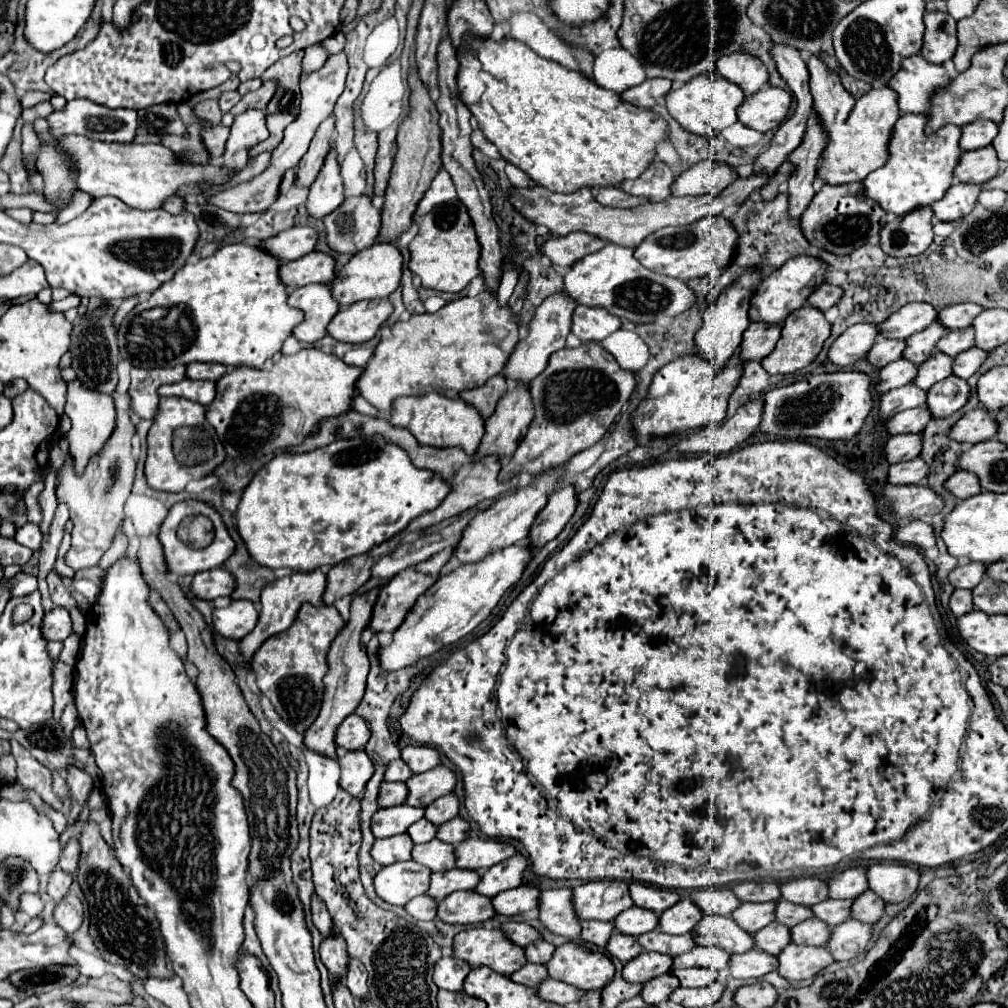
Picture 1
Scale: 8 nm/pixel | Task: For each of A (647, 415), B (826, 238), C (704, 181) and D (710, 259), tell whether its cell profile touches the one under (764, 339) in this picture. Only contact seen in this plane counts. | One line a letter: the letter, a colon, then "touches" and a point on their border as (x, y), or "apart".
A: touches (740, 356)
B: apart
C: apart
D: apart

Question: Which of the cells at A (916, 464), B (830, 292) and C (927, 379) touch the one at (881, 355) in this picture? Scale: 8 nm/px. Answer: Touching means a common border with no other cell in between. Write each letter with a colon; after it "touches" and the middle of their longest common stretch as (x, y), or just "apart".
A: apart
B: apart
C: apart

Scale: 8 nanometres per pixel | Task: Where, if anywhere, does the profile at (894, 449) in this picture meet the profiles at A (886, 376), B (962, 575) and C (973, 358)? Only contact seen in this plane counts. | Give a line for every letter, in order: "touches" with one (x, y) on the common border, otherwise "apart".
A: apart
B: apart
C: apart

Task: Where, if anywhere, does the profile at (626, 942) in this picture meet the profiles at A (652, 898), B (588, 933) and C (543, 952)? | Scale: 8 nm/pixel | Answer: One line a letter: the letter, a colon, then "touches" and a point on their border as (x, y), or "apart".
A: apart
B: touches (608, 938)
C: apart

